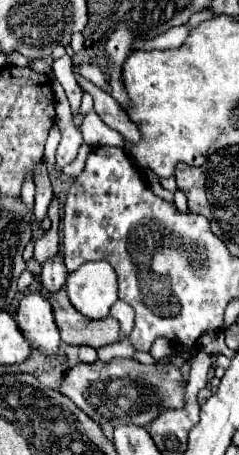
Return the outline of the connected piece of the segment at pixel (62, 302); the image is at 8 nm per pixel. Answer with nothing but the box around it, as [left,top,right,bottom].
[48,289,120,349]

